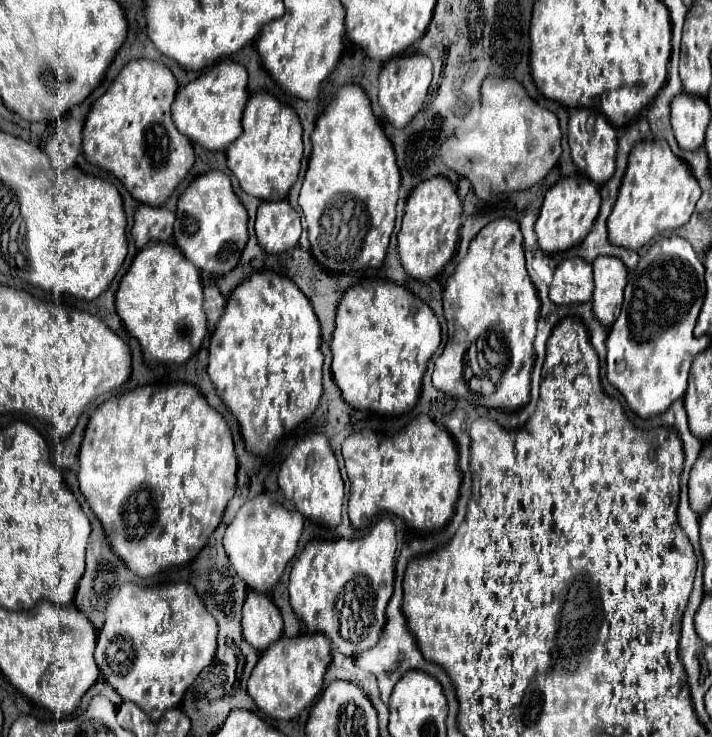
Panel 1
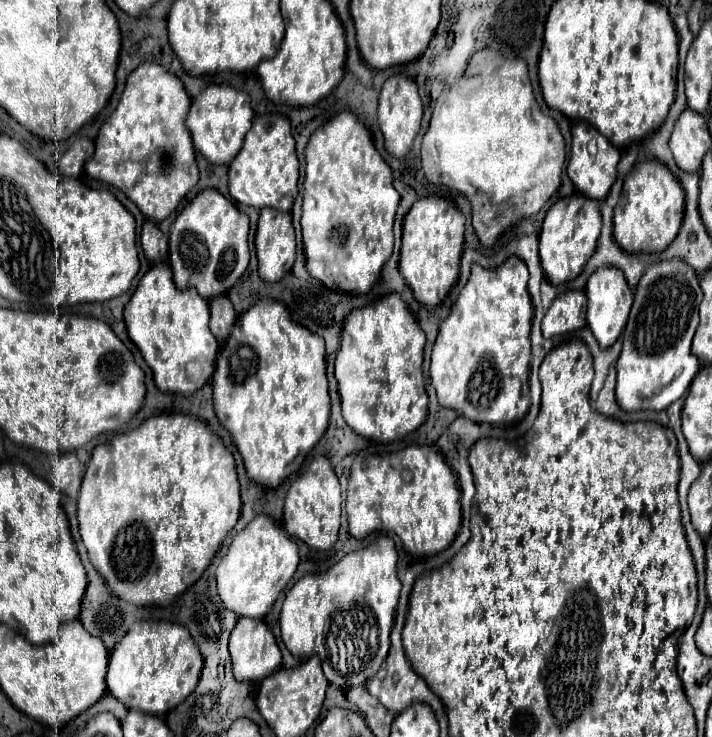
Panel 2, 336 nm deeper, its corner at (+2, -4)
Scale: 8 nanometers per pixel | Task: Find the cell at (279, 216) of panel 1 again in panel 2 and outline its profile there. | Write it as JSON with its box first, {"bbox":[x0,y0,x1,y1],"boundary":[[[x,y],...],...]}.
{"bbox":[254,208,296,282],"boundary":[[[262,208],[254,244],[258,256],[258,274],[266,282],[280,280],[292,268],[296,258],[294,242],[292,216],[288,212]]]}

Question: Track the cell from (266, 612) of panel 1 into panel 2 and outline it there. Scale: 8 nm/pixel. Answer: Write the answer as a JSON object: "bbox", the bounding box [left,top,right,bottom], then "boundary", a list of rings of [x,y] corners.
{"bbox":[230,618,282,682],"boundary":[[[240,618],[230,634],[234,676],[242,682],[258,682],[282,664],[274,634],[262,620]]]}

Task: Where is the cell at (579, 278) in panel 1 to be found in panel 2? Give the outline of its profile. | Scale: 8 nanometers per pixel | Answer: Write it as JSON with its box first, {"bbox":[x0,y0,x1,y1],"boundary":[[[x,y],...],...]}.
{"bbox":[542,290,586,338],"boundary":[[[568,290],[554,298],[542,320],[544,338],[562,336],[586,326],[586,296],[580,290]]]}

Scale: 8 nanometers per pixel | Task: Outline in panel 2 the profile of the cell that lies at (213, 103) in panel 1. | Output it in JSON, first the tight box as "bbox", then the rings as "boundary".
{"bbox":[186,84,254,164],"boundary":[[[212,84],[196,98],[192,98],[192,106],[186,116],[186,128],[192,134],[196,152],[204,154],[208,162],[230,164],[242,148],[244,136],[252,126],[252,116],[254,112],[250,106],[250,96],[246,92],[240,92],[230,84]]]}

